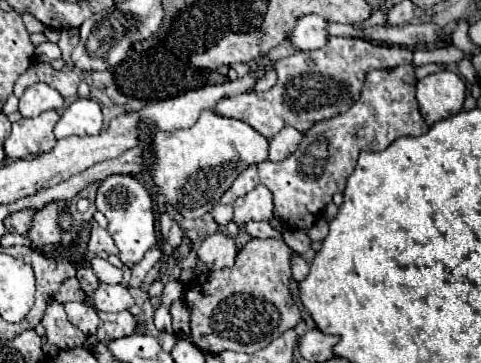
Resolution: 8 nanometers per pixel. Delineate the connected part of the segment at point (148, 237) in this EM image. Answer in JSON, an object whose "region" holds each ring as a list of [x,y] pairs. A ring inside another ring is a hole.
{"region":[[[114,174],[102,180],[98,194],[96,194],[96,208],[108,220],[108,234],[118,246],[118,258],[132,268],[138,264],[144,254],[156,244],[156,230],[154,230],[154,204],[150,192],[140,184],[134,176]]]}

